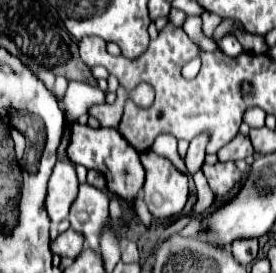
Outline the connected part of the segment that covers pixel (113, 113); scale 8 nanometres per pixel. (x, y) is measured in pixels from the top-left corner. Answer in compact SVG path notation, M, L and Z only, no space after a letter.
M121 87L119 97L117 97L117 101L113 105L107 105L107 103L93 105L93 107L89 107L89 115L95 117L101 123L101 127L117 127L119 121L121 121L123 105L125 105L127 97L129 97L129 93L127 91L123 93L123 87Z

